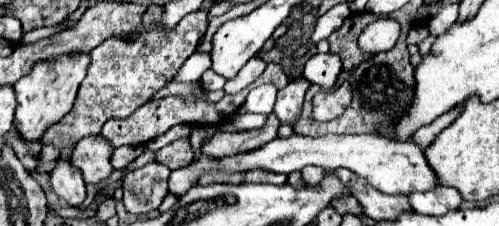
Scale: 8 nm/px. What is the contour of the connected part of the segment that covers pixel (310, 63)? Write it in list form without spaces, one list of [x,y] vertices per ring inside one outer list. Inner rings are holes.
[[[315,54],[307,60],[303,74],[311,84],[319,84],[323,88],[331,88],[341,72],[341,60],[337,54]]]

